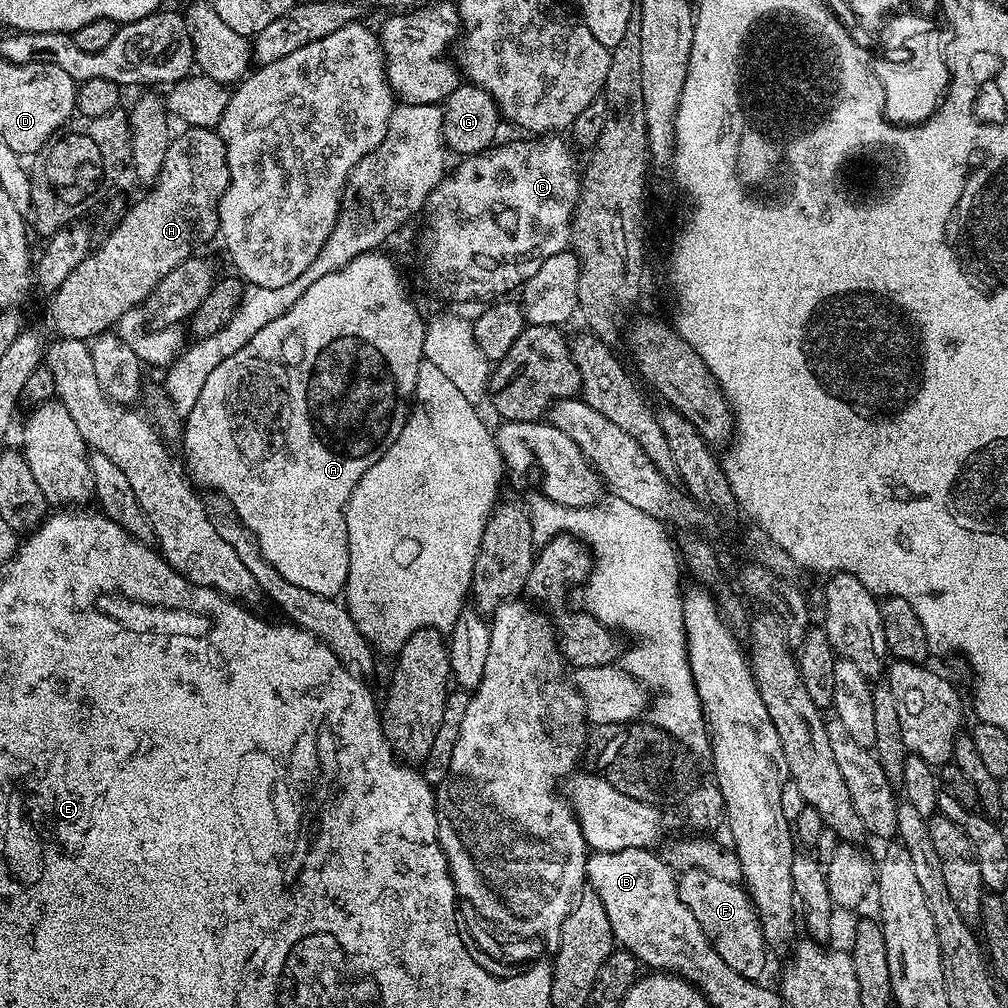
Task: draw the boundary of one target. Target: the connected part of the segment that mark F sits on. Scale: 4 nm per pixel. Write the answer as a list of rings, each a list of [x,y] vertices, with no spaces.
[[[702,869],[685,871],[679,877],[678,887],[680,897],[686,906],[690,906],[690,914],[698,918],[698,926],[710,938],[714,950],[738,974],[742,974],[748,980],[759,981],[760,976],[768,968],[768,956],[764,943],[764,931],[760,925],[760,915],[756,913],[756,907],[752,905],[752,897],[739,883],[731,884],[714,878]]]

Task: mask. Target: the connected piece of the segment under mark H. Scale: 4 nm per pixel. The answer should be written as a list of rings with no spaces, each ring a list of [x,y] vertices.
[[[189,128],[183,129],[184,133],[180,137],[178,135],[171,141],[169,149],[166,150],[165,161],[162,162],[161,173],[158,174],[157,182],[152,188],[147,189],[143,193],[145,195],[125,214],[120,220],[120,225],[109,234],[104,240],[104,245],[100,249],[89,251],[86,258],[82,258],[82,262],[78,262],[78,266],[74,266],[74,270],[70,270],[70,274],[66,274],[66,278],[61,282],[59,288],[51,293],[52,301],[48,304],[48,320],[57,328],[59,335],[64,338],[76,338],[88,342],[93,337],[107,333],[131,308],[136,308],[147,301],[149,294],[154,290],[154,286],[158,286],[158,282],[162,282],[162,278],[166,278],[166,274],[170,274],[170,270],[174,270],[174,266],[178,266],[182,262],[186,262],[197,251],[196,248],[203,240],[214,237],[220,230],[220,203],[222,202],[222,194],[228,185],[228,159],[226,158],[226,146],[221,138],[219,131],[210,128]]]

